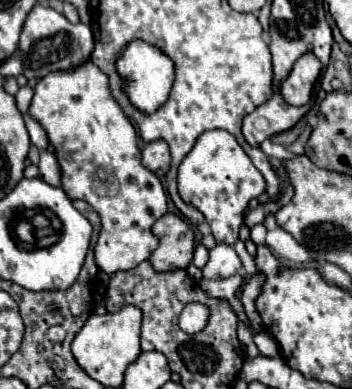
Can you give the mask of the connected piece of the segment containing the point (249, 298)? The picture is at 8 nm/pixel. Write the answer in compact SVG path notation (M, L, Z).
M261 272L253 274L253 278L245 284L243 294L241 294L241 302L243 302L245 314L247 314L247 318L251 320L251 324L253 324L255 330L263 330L261 316L259 316L259 312L257 312L257 308L255 308L255 300L259 298L259 294L261 294L261 290L263 290L263 282L265 282L265 276L263 276Z

